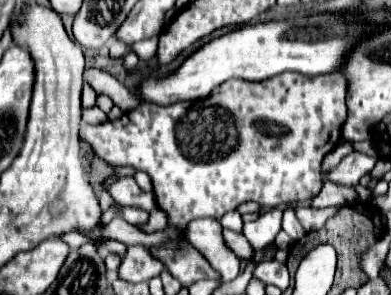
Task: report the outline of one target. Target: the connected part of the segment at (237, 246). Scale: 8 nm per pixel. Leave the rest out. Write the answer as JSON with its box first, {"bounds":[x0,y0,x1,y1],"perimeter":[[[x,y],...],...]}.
{"bounds":[224,229,256,261],"perimeter":[[[224,229],[224,239],[228,243],[228,247],[232,247],[232,251],[240,257],[240,259],[246,259],[250,261],[256,253],[256,249],[248,243],[248,239],[242,235],[242,233],[236,233],[236,231],[230,231],[230,229]]]}

